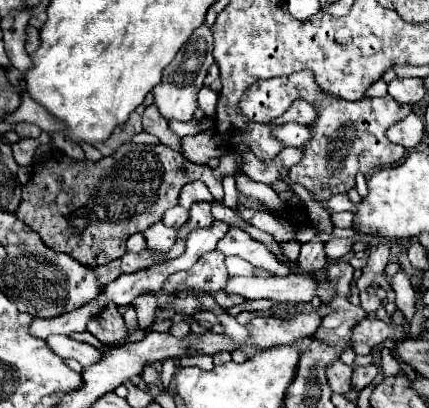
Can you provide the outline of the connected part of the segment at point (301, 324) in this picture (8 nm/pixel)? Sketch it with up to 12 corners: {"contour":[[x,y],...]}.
{"contour":[[324,305],[282,321],[254,317],[248,329],[262,349],[316,333]]}

